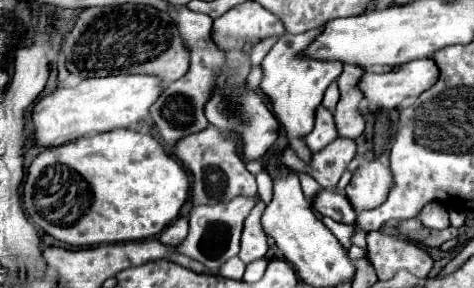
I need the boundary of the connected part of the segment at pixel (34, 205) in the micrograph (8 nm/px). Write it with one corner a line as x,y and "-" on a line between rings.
127,128
79,138
55,148
45,148
29,166
23,182
23,204
29,218
49,236
71,246
97,246
147,240
163,232
189,198
191,180
177,158
153,136

